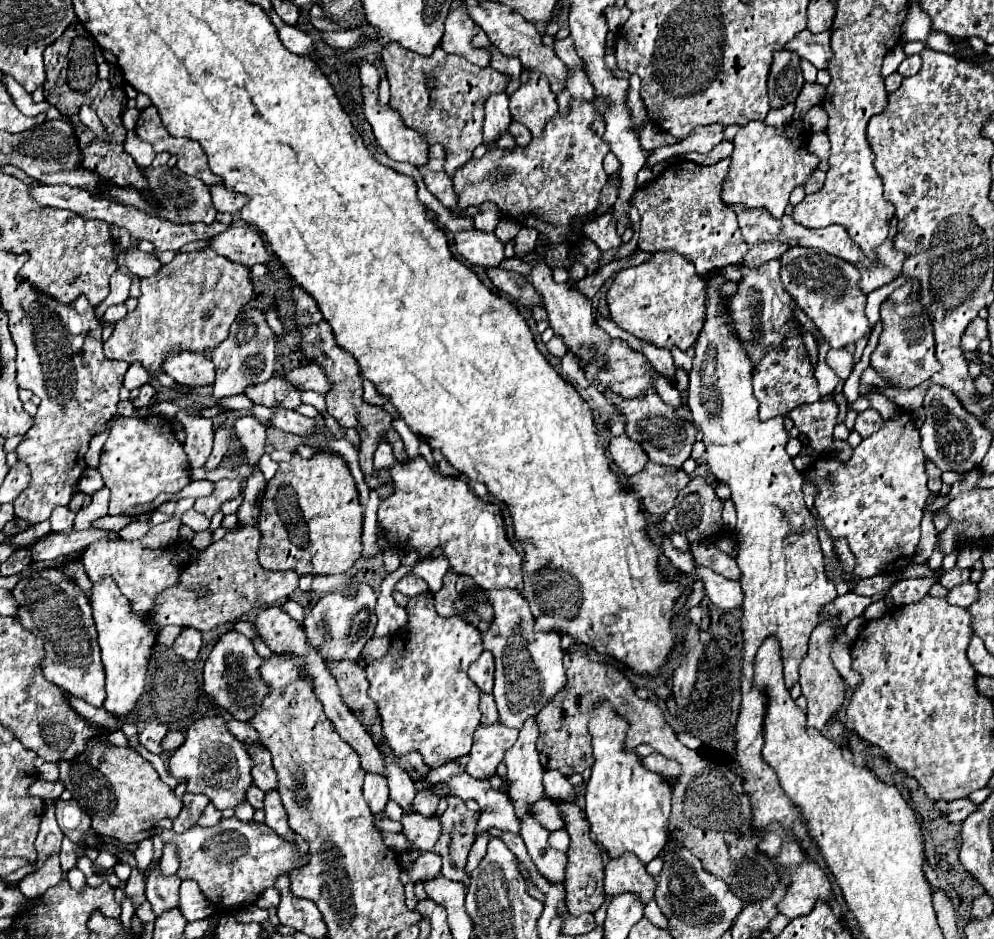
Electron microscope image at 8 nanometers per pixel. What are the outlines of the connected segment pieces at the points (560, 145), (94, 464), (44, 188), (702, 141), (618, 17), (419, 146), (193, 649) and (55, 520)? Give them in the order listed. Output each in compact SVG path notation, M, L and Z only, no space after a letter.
M570 99L568 115L556 113L548 119L542 135L532 137L526 147L496 147L486 151L484 157L472 157L464 167L458 167L452 177L458 205L450 209L450 213L464 217L466 207L480 207L484 201L490 201L498 207L502 217L536 229L550 245L578 245L582 239L578 229L598 217L600 189L608 181L602 161L610 149L602 135L604 121L594 107L584 99Z
M104 431L104 433L100 433L96 439L92 439L92 445L90 445L88 453L86 453L86 463L88 463L92 469L98 469L100 451L102 451L102 445L104 445L106 437L108 437L108 431Z
M32 185L30 193L32 193L32 197L36 197L36 201L40 201L40 205L56 207L56 209L68 209L68 211L72 211L72 213L80 215L82 219L88 219L88 221L98 219L98 221L104 221L104 223L124 227L124 229L130 231L132 237L152 241L156 245L156 251L166 251L166 249L178 251L182 245L186 245L190 241L210 239L210 237L214 237L214 235L218 235L218 233L232 227L230 223L220 223L220 221L214 221L212 225L176 225L176 223L170 223L170 221L160 219L160 217L150 217L150 215L146 215L144 211L140 211L136 207L120 205L120 203L114 203L110 199L94 197L86 189L70 187L70 185Z
M706 125L704 129L696 129L692 137L686 137L676 145L656 149L654 153L668 153L668 157L674 157L678 153L688 153L688 151L710 153L720 141L724 141L724 125Z
M612 7L606 17L608 17L608 29L616 33L628 21L630 9L628 7Z
M362 87L364 117L372 125L376 143L394 161L406 161L416 167L428 161L428 143L420 133L406 127L404 119L390 105L378 103L378 89L370 91Z
M182 629L180 637L174 641L174 653L186 661L196 661L202 649L202 635L196 629Z
M56 507L56 513L52 513L52 533L70 533L74 529L74 517L76 513L68 507Z

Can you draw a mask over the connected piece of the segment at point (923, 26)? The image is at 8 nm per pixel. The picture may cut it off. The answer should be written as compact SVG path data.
M918 3L910 5L908 17L904 21L904 39L918 39L922 43L926 43L928 39L928 31L930 31L930 17L920 9Z

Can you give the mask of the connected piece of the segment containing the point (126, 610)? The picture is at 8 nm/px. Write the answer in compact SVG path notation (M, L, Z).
M104 579L102 583L94 583L90 605L92 605L92 611L94 611L96 629L98 629L98 645L102 649L102 663L104 663L104 669L106 669L106 693L108 693L108 697L104 701L104 709L108 713L116 715L116 717L126 717L134 709L140 695L144 693L148 661L150 661L150 655L152 655L152 645L156 643L156 631L152 631L144 621L140 621L140 617L136 617L130 611L128 599L120 593L120 589L114 581Z

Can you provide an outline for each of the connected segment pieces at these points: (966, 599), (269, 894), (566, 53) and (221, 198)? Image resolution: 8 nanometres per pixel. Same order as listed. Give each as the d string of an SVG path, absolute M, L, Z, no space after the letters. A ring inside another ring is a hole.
M966 581L966 583L950 589L946 595L946 601L952 605L958 605L958 607L968 607L968 605L972 605L972 601L976 601L976 593L978 593L976 583Z
M270 887L270 889L264 889L264 893L260 893L260 897L256 899L254 905L262 907L262 909L268 909L268 907L276 907L278 901L280 901L280 895L276 893L274 887Z
M568 37L568 39L562 39L562 41L554 39L554 53L556 53L568 67L580 65L580 59L576 57L576 51L574 51L574 45L572 45L572 39L570 39L570 37Z
M210 187L210 193L212 193L212 201L216 205L218 211L228 211L228 213L238 213L246 203L248 203L248 197L244 195L236 195L232 191L228 191L226 187Z

